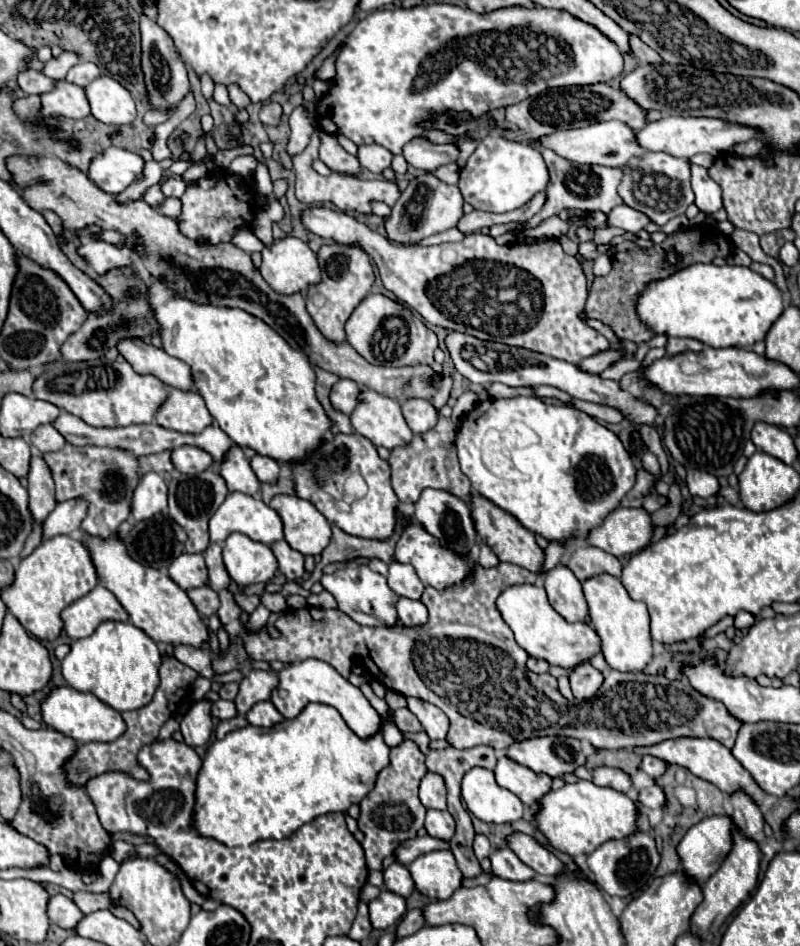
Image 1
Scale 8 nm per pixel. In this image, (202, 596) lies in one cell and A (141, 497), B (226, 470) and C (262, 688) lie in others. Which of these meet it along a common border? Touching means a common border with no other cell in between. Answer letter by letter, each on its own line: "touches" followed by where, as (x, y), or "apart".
A: apart
B: apart
C: apart

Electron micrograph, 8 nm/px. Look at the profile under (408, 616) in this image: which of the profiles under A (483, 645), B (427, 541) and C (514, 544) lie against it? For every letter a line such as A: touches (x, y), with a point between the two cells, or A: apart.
A: touches (424, 622)
B: apart
C: apart

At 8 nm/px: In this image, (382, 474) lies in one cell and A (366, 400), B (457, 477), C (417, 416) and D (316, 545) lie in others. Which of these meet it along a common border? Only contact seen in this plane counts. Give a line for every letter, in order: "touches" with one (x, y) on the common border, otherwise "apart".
A: touches (366, 437)
B: touches (391, 483)
C: apart
D: touches (315, 506)

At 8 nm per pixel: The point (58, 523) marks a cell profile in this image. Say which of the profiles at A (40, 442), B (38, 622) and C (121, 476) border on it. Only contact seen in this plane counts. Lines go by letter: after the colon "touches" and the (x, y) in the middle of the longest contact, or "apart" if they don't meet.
A: apart
B: touches (58, 535)
C: touches (86, 508)

